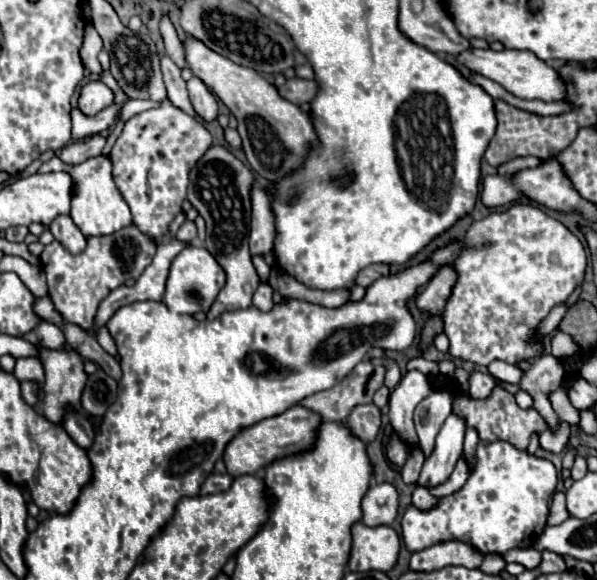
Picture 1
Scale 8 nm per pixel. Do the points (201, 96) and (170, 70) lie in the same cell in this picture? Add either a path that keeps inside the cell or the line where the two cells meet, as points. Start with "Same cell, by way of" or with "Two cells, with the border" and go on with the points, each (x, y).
Two cells, with the border (186, 81), (188, 94), (190, 100), (192, 101), (194, 110), (196, 111), (197, 117)

